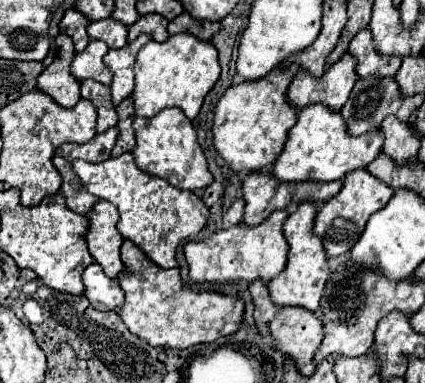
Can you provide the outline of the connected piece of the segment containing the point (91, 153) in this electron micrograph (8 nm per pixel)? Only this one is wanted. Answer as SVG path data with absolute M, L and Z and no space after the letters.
M112 127L112 129L96 135L92 141L88 141L84 145L66 143L66 145L56 149L56 155L62 155L68 161L82 159L82 161L90 161L90 163L102 163L110 157L110 151L116 143L116 137L118 137L118 127Z

